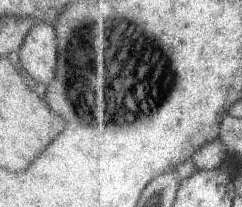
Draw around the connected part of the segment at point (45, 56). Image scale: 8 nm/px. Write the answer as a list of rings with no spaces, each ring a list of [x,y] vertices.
[[[46,22],[34,24],[17,49],[17,69],[26,71],[38,83],[50,83],[56,65],[56,46],[53,25]]]

